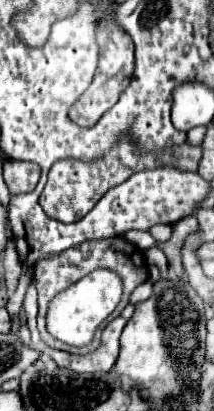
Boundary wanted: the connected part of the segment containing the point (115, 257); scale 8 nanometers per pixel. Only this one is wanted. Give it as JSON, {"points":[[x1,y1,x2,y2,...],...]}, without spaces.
{"points":[[116,236,102,240,87,241,85,244,81,244,81,246,69,248,69,250,57,254,55,258,41,262,41,266,37,266,37,270,35,270,37,272,35,274,35,278,37,278,37,292,39,292,39,314,37,316,41,316,41,322,37,322,39,330,47,330,45,328,45,310,47,310,49,300,57,292,69,288,73,282,77,282,79,278,83,278,85,274,89,274,89,272,93,272,97,268,111,268,111,270,115,270,123,278,123,298,121,298,121,304,107,318,107,322,111,322,115,316,121,315,121,310,129,304,129,296,133,294,133,290,149,278,149,270,147,270,147,262,145,262,143,252,139,252,139,248,135,244,131,244,131,242,123,240,123,238,117,238]]}

